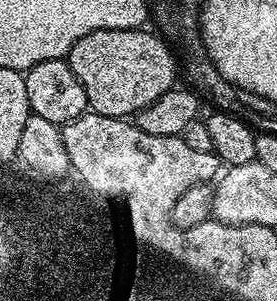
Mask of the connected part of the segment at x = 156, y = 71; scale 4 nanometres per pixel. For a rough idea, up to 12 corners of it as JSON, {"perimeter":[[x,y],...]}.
{"perimeter":[[100,29],[68,62],[93,114],[133,117],[175,86],[171,44]]}

